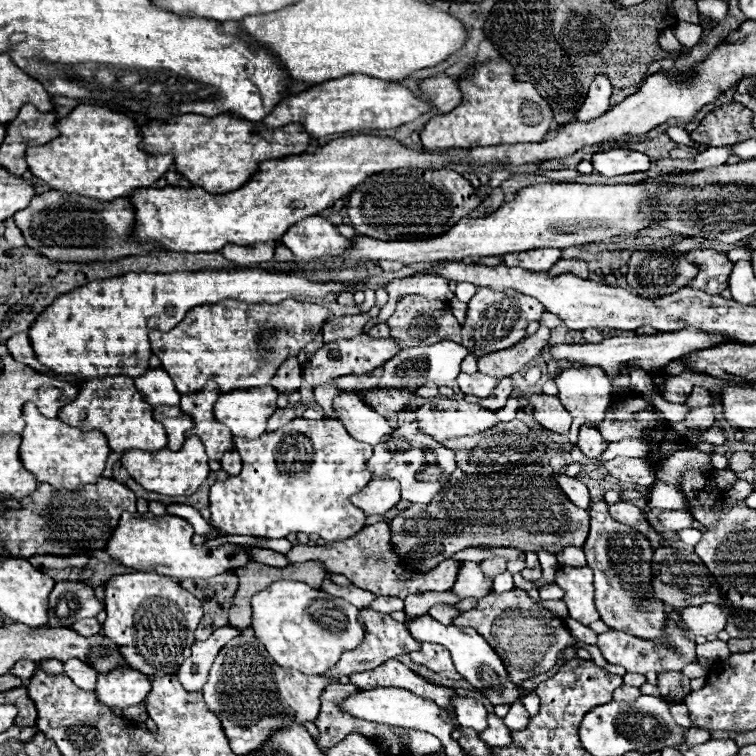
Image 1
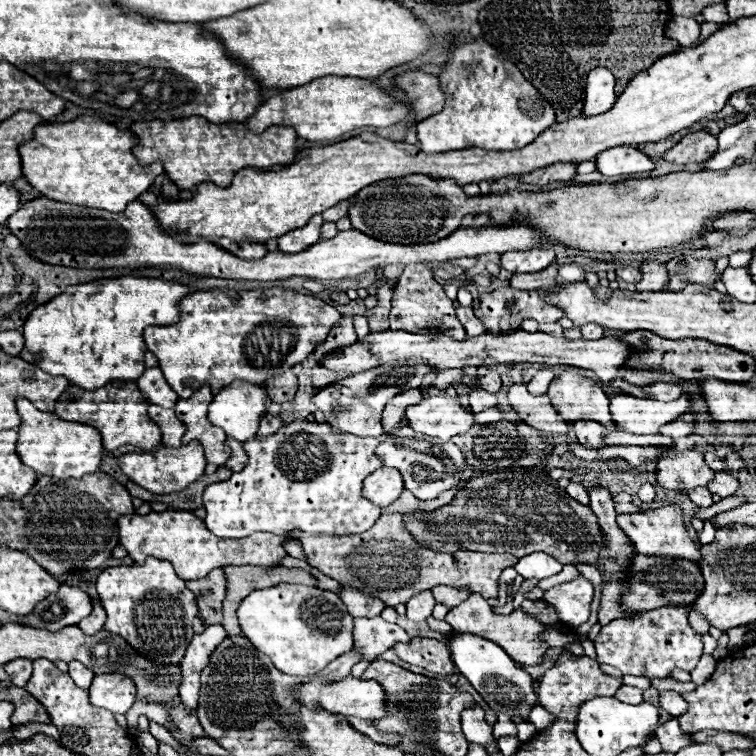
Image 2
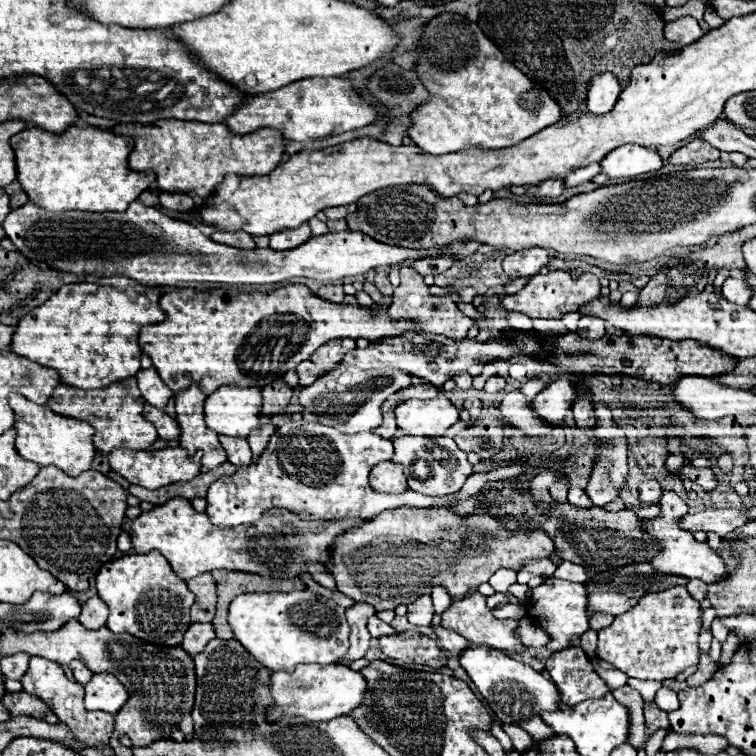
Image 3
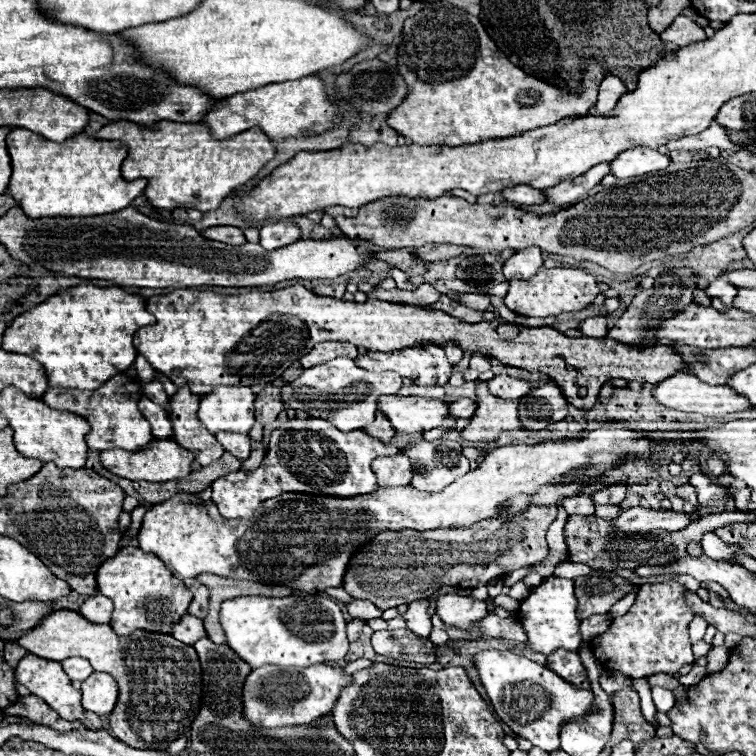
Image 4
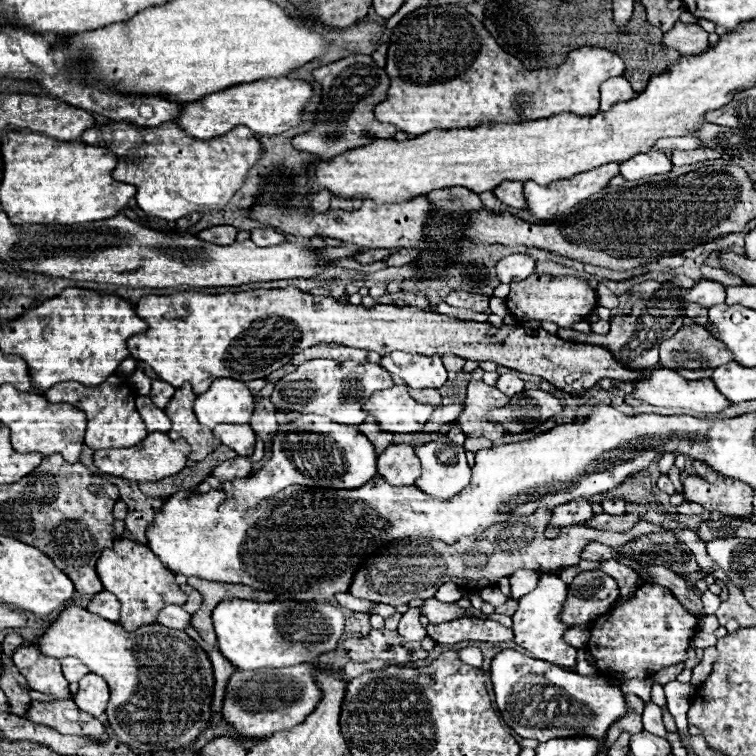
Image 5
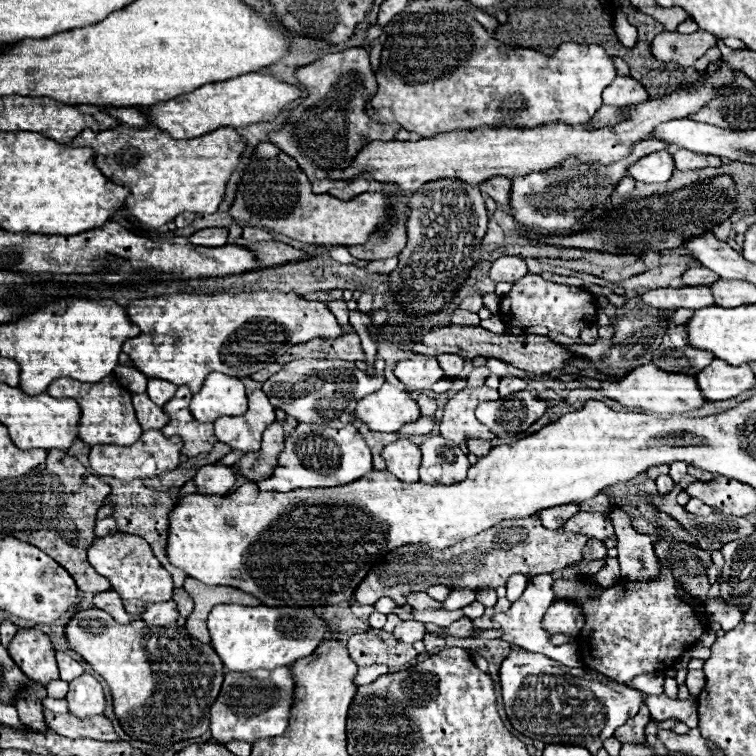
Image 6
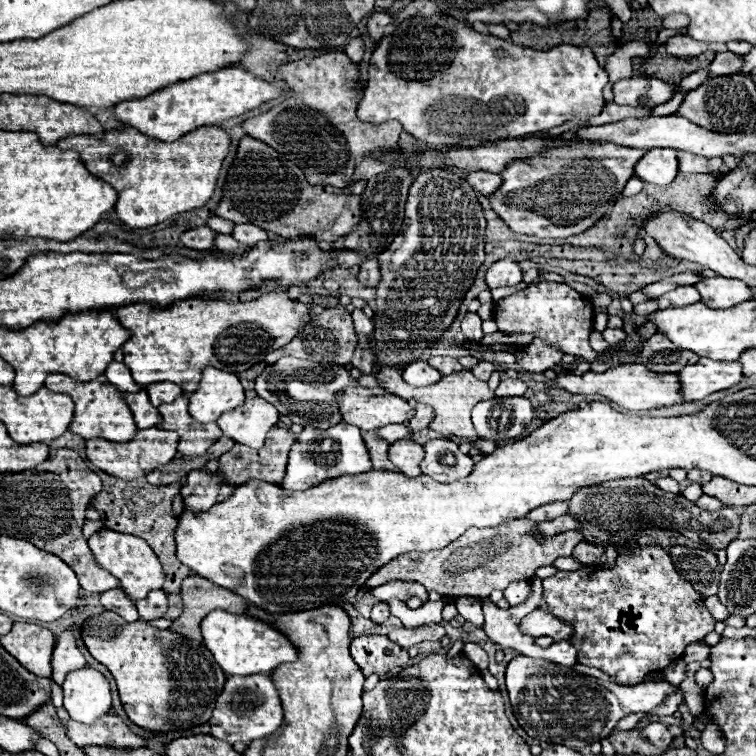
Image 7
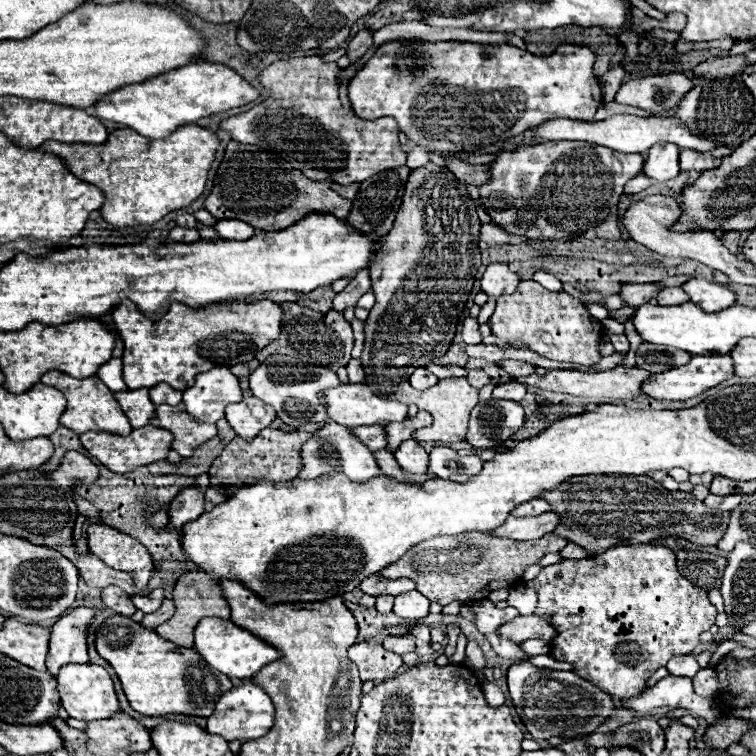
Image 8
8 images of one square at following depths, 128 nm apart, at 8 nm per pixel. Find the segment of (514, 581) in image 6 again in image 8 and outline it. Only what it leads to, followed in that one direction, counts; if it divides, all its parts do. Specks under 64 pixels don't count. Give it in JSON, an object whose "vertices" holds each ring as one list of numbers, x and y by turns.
{"vertices":[[522,582,514,588,510,588,510,596,508,596,508,604,518,608,522,616,530,616,534,614,536,608,536,592,532,588,530,582]]}

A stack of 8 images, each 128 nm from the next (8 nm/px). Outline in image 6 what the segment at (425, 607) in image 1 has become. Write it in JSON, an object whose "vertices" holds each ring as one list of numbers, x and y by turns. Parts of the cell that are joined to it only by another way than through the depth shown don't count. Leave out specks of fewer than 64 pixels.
{"vertices":[[404,620,402,624,398,624,394,628,394,634,396,638,400,638,400,642,408,642,408,644,414,644,418,640,422,640,428,630,426,630,426,624,422,622,416,622,416,620]]}

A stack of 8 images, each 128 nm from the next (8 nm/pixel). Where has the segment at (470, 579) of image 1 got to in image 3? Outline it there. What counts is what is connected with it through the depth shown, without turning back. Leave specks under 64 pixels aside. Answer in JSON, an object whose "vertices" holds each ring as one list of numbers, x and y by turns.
{"vertices":[[436,586,436,588,432,590,432,601,436,614,442,614,442,612,448,608,448,604,452,602,452,598,450,598,450,594,448,594,444,588]]}

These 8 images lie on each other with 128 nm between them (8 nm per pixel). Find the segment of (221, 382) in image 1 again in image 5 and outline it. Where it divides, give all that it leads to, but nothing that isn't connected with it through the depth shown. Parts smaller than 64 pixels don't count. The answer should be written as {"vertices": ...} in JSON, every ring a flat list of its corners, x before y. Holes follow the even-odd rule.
{"vertices":[[294,286,272,288,272,290,248,290,248,292,226,292,226,294,204,294,190,291,177,291,172,296,144,296,136,304,136,314,148,324,144,334,128,338,126,346,134,360,146,362,162,380,170,382,174,388,180,388,184,382,190,382,194,394,204,394,212,380,216,378,236,378,240,382,266,378,270,372,288,364,294,354,318,344,344,344,364,350,374,350,378,354,388,354,402,350,408,354,454,354,466,360,476,362,496,362,506,368,514,368,524,374,540,376,554,384,556,388,572,394,582,394,586,388,592,388,602,378,618,378,624,382,640,380,640,372,632,372,626,366,618,364,616,358,602,346,580,344,572,340,560,340,554,334,548,334,542,328,520,328,520,326,502,326,494,328,488,322,466,322,456,320,446,314,420,310,414,306,392,306,376,304,374,308,340,304,334,298,312,296],[582,376,582,388,574,388,570,378]]}

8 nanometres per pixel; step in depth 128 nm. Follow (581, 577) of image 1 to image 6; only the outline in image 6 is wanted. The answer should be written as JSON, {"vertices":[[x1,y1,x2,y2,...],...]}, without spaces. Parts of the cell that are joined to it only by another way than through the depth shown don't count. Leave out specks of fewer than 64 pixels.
{"vertices":[[538,574,536,578,532,578,524,590,524,594,520,596,520,600,516,600,508,612,498,612,492,616,492,622,496,624,496,628,502,632,500,640,504,642,510,642,510,644,516,644,520,648,524,648,526,652,534,652,534,654,544,654,552,660,558,660,562,662,564,666,570,666,570,668,578,668,582,666,580,662,580,652,578,652,578,646,574,642,568,642,568,644,562,644,562,646,554,646,550,642,550,634,546,630,542,630,540,626,540,620,544,616,544,612,548,610,548,606,554,602,554,594,552,594,552,582,554,578,550,574]]}

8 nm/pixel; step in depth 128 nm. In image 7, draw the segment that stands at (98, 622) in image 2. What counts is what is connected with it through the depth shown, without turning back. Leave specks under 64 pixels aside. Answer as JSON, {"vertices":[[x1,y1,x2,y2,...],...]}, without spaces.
{"vertices":[[120,588,108,590,108,592,100,594,100,602,102,602,102,606,104,606,106,610,120,614,126,622,136,622,136,620,140,618,134,602,132,602]]}

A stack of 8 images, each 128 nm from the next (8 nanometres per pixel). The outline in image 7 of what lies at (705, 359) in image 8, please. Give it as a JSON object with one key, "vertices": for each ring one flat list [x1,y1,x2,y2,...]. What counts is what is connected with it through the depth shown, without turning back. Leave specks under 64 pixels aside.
{"vertices":[[700,358,676,374,680,380,680,396,684,402,694,402,738,384,742,380,742,366,740,362,712,362,710,358]]}

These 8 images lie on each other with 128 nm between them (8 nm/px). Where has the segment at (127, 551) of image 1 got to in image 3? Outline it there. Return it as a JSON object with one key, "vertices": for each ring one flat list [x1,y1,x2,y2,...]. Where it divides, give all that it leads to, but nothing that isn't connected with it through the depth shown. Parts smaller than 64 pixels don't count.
{"vertices":[[172,498,164,506,158,506,150,512,142,512,136,520,124,520,122,530,132,534,132,546,136,550,136,554,160,550,168,558,176,576,182,578,182,580,190,580,190,578,196,578,204,572,212,572,212,570,218,570,218,568,248,572,248,574,260,574,260,576,268,576,268,578,300,578,302,572,308,572,308,566,312,562,322,564,326,568,326,572,330,572,332,570,332,544,334,544,336,536,344,534,350,528,360,528,364,522,366,520,360,520,360,518,358,520,336,520,336,522,302,520,298,514,292,514,290,510,274,508,264,516,264,520,258,526,252,526,250,530,236,532,232,528,212,526,208,522,208,516,204,512,196,512,190,506,190,502,186,502,182,498]]}

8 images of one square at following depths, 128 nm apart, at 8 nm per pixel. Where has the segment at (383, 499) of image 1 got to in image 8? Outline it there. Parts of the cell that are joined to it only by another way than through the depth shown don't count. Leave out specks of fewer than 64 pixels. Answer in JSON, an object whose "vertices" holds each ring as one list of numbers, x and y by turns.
{"vertices":[[404,440,394,456,402,470,410,474,426,474,428,470,428,452,416,440]]}

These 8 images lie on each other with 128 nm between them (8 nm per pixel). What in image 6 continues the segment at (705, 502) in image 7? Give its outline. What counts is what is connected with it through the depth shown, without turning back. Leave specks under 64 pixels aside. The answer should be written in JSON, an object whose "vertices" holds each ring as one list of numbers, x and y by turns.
{"vertices":[[690,498,690,502,686,504,686,510,696,514,696,516,708,516,714,512,712,506,704,506,704,502,700,502,698,498]]}

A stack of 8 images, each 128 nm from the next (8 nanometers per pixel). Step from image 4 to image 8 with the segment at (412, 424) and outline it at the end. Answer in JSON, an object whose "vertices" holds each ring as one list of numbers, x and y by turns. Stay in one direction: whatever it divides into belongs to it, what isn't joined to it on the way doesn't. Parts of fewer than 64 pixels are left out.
{"vertices":[[342,384,328,388,324,392,324,402,328,420,348,428,402,422,408,414,406,404,376,396,366,384]]}

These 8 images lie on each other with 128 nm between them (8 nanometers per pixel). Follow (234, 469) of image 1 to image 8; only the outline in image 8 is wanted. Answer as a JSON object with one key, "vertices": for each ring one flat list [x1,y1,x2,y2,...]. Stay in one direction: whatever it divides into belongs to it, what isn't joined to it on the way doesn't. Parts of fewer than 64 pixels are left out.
{"vertices":[[246,396,242,398,242,402,226,406,226,420,244,440,254,438,260,430,270,426,274,418,276,418,274,408,260,402,254,396]]}

